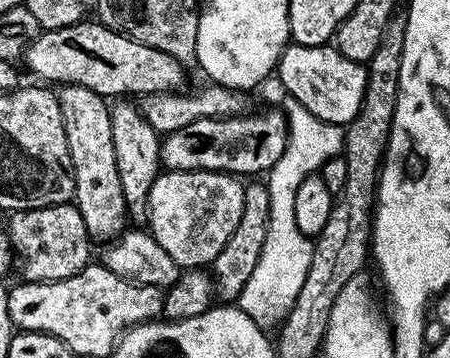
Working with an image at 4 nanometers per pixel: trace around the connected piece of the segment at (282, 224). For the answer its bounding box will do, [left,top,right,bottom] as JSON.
[239,93,345,331]

